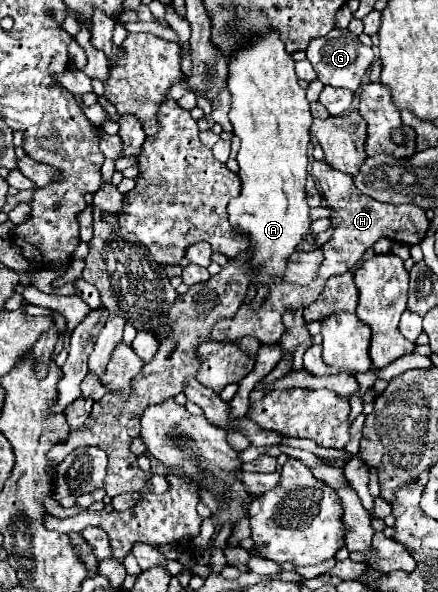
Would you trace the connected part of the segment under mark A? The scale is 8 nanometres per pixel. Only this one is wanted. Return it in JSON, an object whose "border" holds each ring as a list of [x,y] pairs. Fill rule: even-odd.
{"border":[[[278,33],[252,39],[234,59],[228,63],[232,93],[230,121],[234,135],[240,139],[240,153],[236,157],[240,165],[242,191],[228,203],[228,221],[240,229],[240,235],[248,239],[248,277],[256,287],[250,309],[258,311],[268,295],[270,283],[282,283],[288,269],[290,255],[300,243],[306,243],[304,235],[310,233],[310,205],[306,201],[304,163],[308,165],[310,143],[310,103],[306,91],[298,85],[294,61],[286,53]]]}

